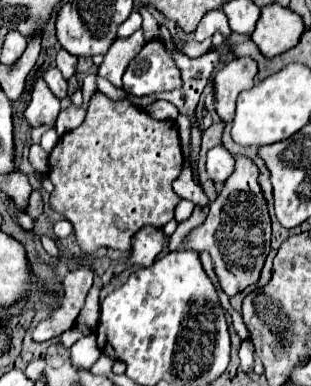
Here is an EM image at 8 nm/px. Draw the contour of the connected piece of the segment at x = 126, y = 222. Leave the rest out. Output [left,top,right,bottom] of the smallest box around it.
[48,92,182,254]

